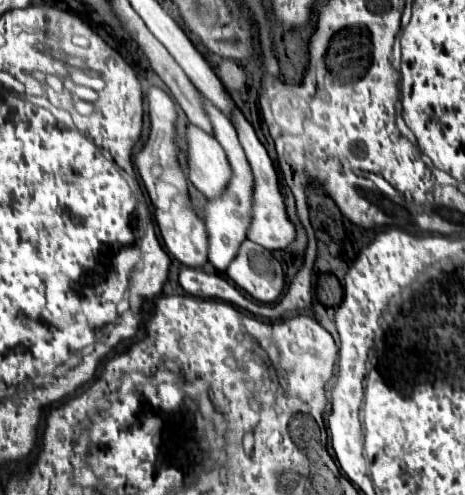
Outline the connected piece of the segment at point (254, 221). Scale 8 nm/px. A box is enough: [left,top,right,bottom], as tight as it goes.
[231,104,295,250]

